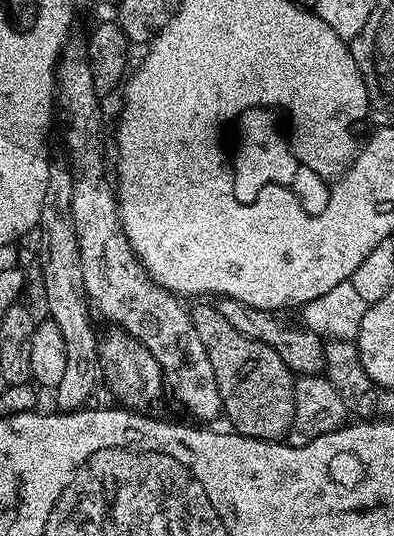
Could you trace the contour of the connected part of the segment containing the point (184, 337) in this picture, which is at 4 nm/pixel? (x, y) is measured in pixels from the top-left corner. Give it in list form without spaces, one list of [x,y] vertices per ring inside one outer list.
[[[76,40],[69,41],[68,45],[64,47],[64,53],[60,55],[60,61],[56,63],[56,93],[58,95],[58,110],[64,113],[64,122],[68,127],[64,130],[64,142],[68,145],[68,155],[66,161],[68,167],[72,170],[72,179],[74,179],[74,196],[72,197],[72,219],[74,220],[74,232],[78,236],[78,248],[80,249],[80,263],[82,264],[82,276],[84,277],[84,292],[88,300],[98,309],[104,318],[109,318],[112,322],[117,322],[119,329],[128,337],[136,339],[137,342],[143,344],[146,349],[158,360],[160,365],[160,373],[164,376],[167,389],[172,390],[172,394],[193,414],[195,421],[200,424],[212,424],[212,421],[217,417],[221,417],[224,405],[222,404],[222,396],[218,392],[218,384],[214,380],[214,368],[210,364],[210,356],[206,356],[206,348],[202,348],[202,340],[198,340],[198,332],[192,323],[192,315],[186,309],[184,311],[185,303],[181,301],[177,295],[172,294],[168,290],[162,289],[156,284],[151,276],[144,271],[144,265],[136,258],[136,254],[132,251],[132,246],[128,243],[128,237],[124,235],[124,229],[120,223],[120,210],[116,204],[116,192],[111,181],[104,179],[104,134],[100,131],[100,102],[102,102],[101,95],[97,94],[94,88],[94,80],[90,76],[90,64],[88,63],[88,51],[83,45],[80,46]]]

